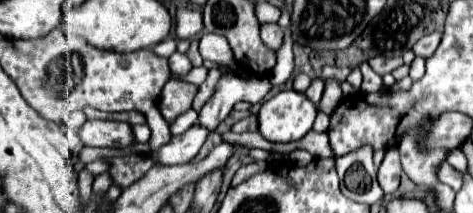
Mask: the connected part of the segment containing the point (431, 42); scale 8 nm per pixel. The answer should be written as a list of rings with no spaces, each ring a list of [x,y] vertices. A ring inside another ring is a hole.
[[[430,33],[430,35],[424,35],[416,45],[414,45],[414,53],[428,59],[436,47],[440,45],[440,39],[442,39],[442,33]]]

